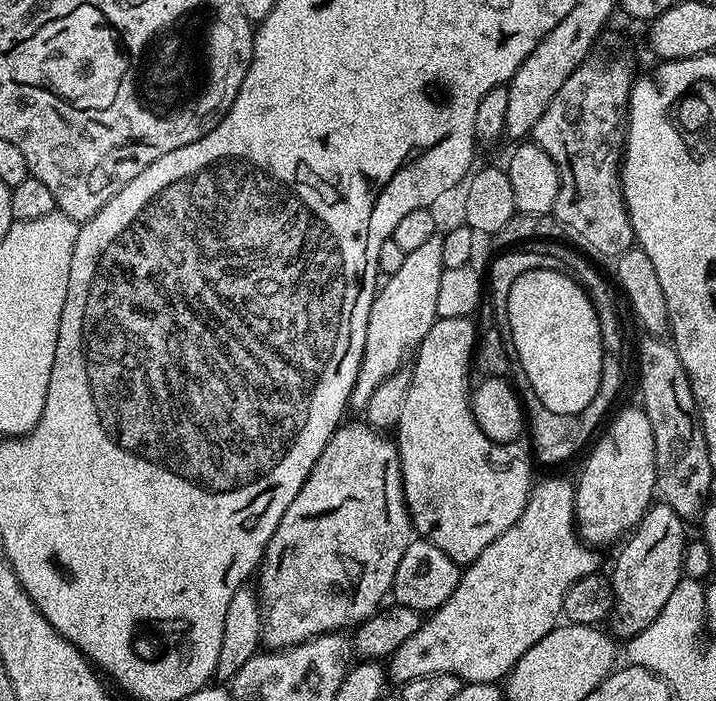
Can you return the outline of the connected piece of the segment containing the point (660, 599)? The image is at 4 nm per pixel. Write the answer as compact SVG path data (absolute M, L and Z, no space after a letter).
M656 502L644 513L640 523L627 537L624 549L616 556L616 565L610 571L614 603L610 617L610 632L613 637L631 638L642 634L662 614L662 606L670 599L674 586L685 575L684 538L685 521L672 507Z

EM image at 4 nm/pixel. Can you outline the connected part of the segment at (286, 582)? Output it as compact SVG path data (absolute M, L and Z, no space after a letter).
M367 422L348 423L341 423L330 438L328 445L322 450L318 462L314 462L308 475L308 481L304 483L302 490L298 490L298 494L294 498L294 502L290 502L286 514L282 514L282 522L278 522L278 530L274 530L264 551L264 557L259 562L258 599L262 609L262 644L265 649L292 648L295 644L304 644L308 640L313 640L316 636L324 636L328 632L339 633L341 630L351 629L363 620L369 620L371 616L376 615L378 609L385 603L386 597L391 593L394 574L398 570L398 562L402 562L402 554L406 554L406 550L413 542L414 529L408 513L408 504L404 500L400 455L396 449L395 439L383 431L371 428Z

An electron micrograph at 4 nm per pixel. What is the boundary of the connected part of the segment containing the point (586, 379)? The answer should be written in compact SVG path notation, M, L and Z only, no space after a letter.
M527 270L510 287L508 316L521 368L538 385L540 399L571 414L586 410L598 394L604 365L600 318L587 291L567 271Z

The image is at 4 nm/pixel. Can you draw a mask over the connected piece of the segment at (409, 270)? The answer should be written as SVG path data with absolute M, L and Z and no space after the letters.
M437 234L430 238L430 242L418 246L418 250L405 252L400 269L379 285L370 306L370 318L366 322L364 353L350 401L353 409L365 408L374 390L378 390L378 386L382 386L390 374L409 363L422 338L426 338L430 326L438 319L438 281L445 270L442 262L443 241L443 235Z

